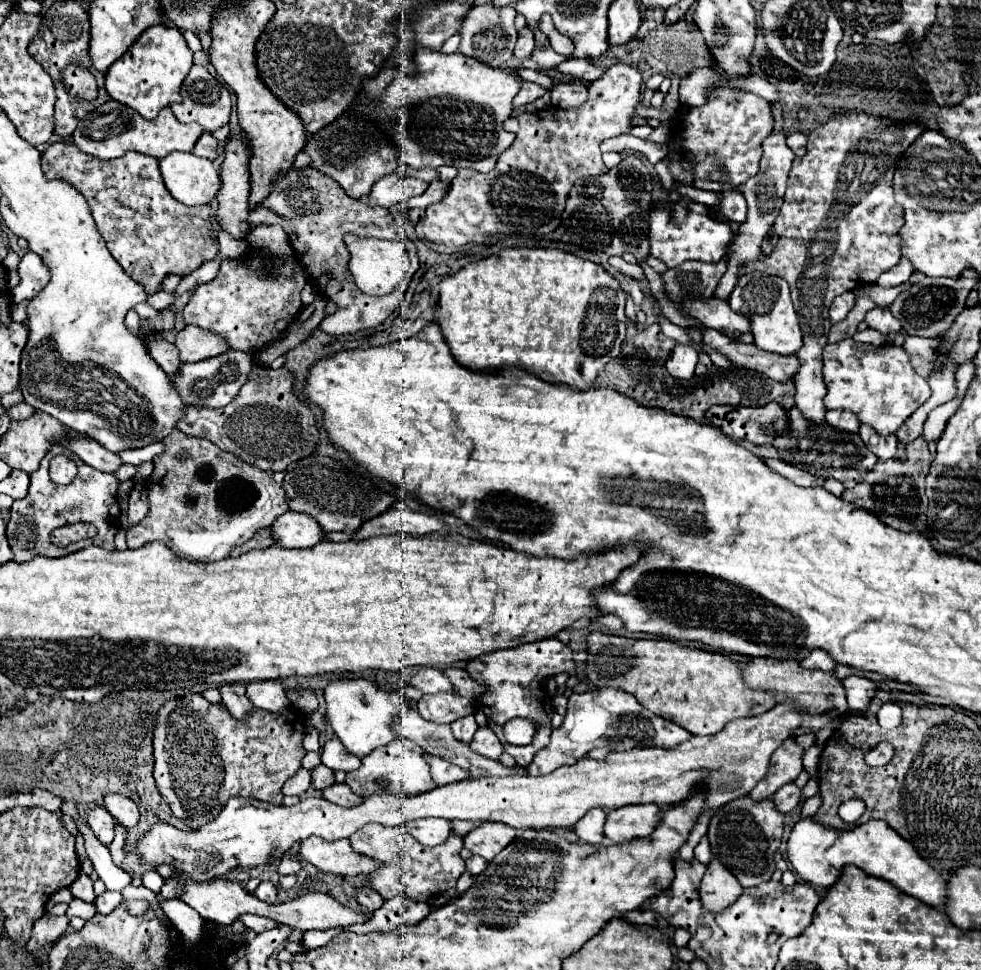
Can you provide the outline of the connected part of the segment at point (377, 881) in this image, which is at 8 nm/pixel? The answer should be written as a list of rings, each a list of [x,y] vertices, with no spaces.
[[[365,824],[355,834],[349,836],[349,842],[355,852],[383,862],[381,868],[377,868],[373,874],[369,874],[367,886],[375,888],[385,900],[389,900],[397,894],[409,896],[413,900],[429,900],[431,896],[437,896],[439,892],[453,888],[457,884],[459,876],[465,872],[465,862],[459,856],[461,848],[463,848],[463,838],[453,832],[447,838],[447,842],[429,848],[429,846],[419,844],[399,826],[383,828],[381,824]]]

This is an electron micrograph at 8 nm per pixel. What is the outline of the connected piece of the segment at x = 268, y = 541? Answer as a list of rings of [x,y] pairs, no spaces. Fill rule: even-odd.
[[[263,528],[263,530],[259,530],[259,532],[255,532],[251,540],[247,540],[247,542],[241,544],[241,546],[237,546],[231,554],[233,554],[233,556],[239,556],[239,554],[243,554],[243,552],[247,552],[247,550],[253,550],[253,548],[269,548],[269,546],[273,546],[273,544],[275,544],[275,538],[273,538],[271,528]]]

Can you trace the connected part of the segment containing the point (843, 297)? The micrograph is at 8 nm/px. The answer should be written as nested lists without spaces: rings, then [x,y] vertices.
[[[843,292],[843,294],[835,296],[835,300],[833,300],[831,308],[829,308],[831,322],[835,324],[835,322],[843,320],[843,318],[851,312],[853,306],[855,306],[855,294],[853,294],[853,292]]]

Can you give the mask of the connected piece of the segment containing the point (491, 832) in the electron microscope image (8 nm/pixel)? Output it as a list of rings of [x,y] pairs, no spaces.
[[[487,824],[473,828],[465,836],[465,848],[469,848],[473,854],[483,856],[485,860],[493,860],[505,846],[509,846],[517,838],[515,828],[507,828],[507,824]]]

